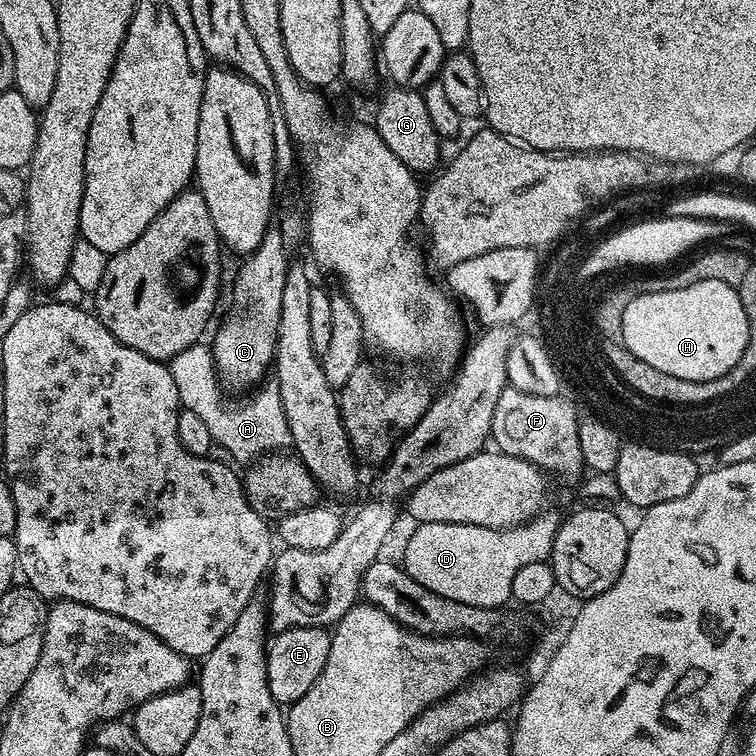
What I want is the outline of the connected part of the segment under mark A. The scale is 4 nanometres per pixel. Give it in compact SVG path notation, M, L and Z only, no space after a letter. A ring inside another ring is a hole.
M198 343L182 350L168 362L174 386L178 389L181 407L198 415L210 429L213 443L224 448L233 461L251 463L267 452L280 452L287 449L292 442L286 412L282 406L282 398L274 380L265 381L255 389L248 400L234 402L226 398L223 387L216 376L211 349L205 343Z

